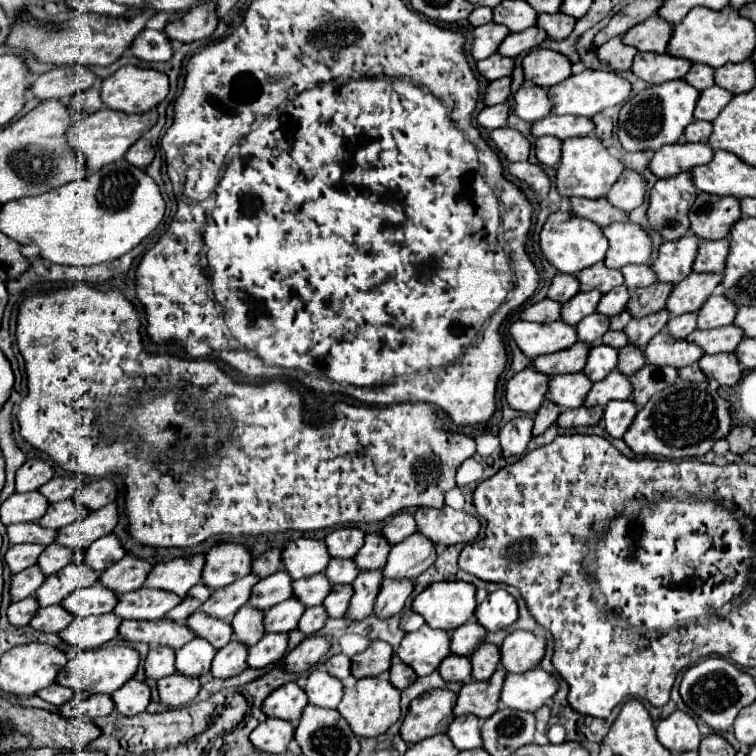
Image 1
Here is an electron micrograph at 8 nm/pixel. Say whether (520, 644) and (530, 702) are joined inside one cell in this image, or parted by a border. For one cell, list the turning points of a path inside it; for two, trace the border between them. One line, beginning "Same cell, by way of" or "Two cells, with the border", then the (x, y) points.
Two cells, with the border (507, 672), (529, 672), (530, 670), (532, 670), (532, 668), (538, 667), (540, 665)

